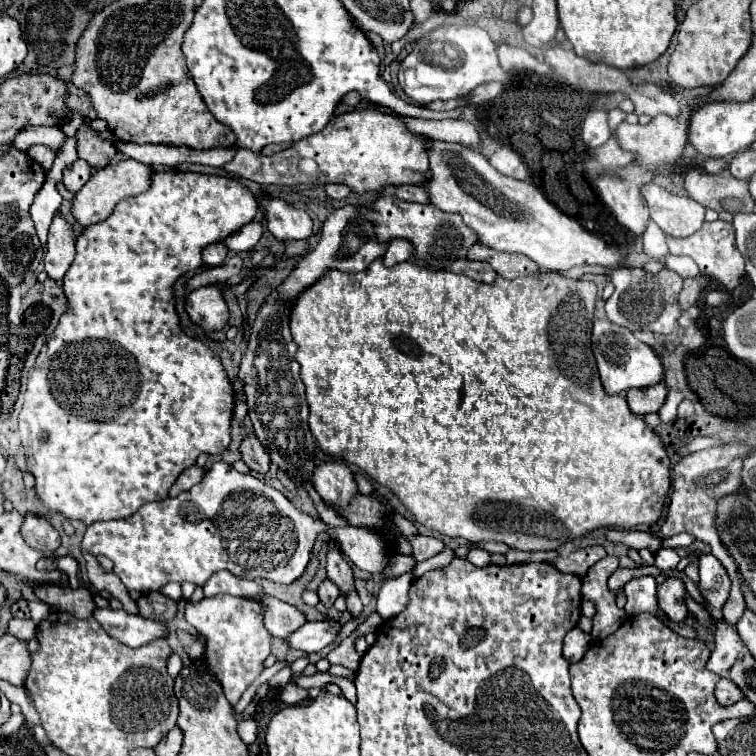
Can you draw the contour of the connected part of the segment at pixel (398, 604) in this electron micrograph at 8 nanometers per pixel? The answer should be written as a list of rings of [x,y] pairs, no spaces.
[[[412,574],[384,580],[380,588],[380,602],[378,602],[378,614],[384,620],[398,616],[406,608],[410,584],[412,584]]]

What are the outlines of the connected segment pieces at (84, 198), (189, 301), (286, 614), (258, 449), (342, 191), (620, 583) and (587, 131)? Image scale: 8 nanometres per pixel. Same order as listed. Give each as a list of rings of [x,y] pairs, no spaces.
[[[126,158],[114,166],[94,170],[92,178],[80,188],[80,192],[76,192],[76,200],[72,202],[72,214],[78,218],[78,222],[82,226],[96,224],[96,222],[108,218],[120,200],[126,200],[126,198],[132,198],[136,194],[146,192],[152,184],[152,174],[154,174],[152,166],[136,162],[132,158]]]
[[[202,286],[186,296],[186,312],[206,332],[218,332],[228,324],[228,306],[218,286]]]
[[[262,596],[260,604],[266,606],[264,626],[276,638],[288,638],[292,632],[296,632],[300,626],[304,626],[308,622],[304,612],[300,612],[298,608],[286,604],[286,602],[278,600],[278,598]]]
[[[254,436],[244,438],[244,442],[240,444],[240,452],[242,452],[242,460],[250,466],[252,472],[262,476],[270,470],[272,460],[270,460],[268,452],[264,450],[264,446],[260,446],[260,442]]]
[[[328,184],[328,186],[326,186],[326,194],[328,194],[330,198],[336,198],[336,200],[346,198],[350,192],[352,192],[352,188],[346,186],[346,184]]]
[[[643,566],[637,567],[635,569],[618,568],[609,579],[612,579],[612,591],[617,591],[623,589],[625,584],[633,578],[639,578],[642,576],[651,575],[653,577],[658,576],[661,570],[656,568],[656,566]]]
[[[604,110],[588,112],[584,124],[582,124],[582,140],[588,148],[602,146],[612,136],[608,128],[608,114]]]

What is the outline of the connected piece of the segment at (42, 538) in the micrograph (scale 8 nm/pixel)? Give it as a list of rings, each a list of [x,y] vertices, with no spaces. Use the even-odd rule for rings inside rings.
[[[29,514],[24,518],[21,534],[30,546],[38,547],[44,552],[56,552],[60,546],[60,534],[50,526],[46,518]]]

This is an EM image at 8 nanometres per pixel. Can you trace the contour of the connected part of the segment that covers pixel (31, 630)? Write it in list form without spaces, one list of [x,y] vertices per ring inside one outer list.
[[[12,618],[8,632],[14,634],[16,638],[34,638],[36,636],[36,624],[32,620],[18,620]]]

